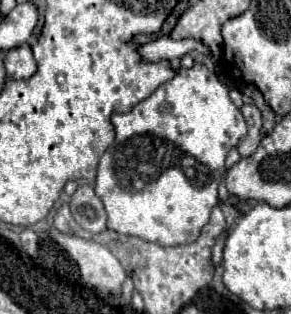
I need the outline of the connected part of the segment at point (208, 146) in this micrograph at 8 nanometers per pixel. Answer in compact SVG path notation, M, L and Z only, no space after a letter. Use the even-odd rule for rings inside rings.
M195 63L191 69L179 69L177 75L163 83L157 91L153 91L145 101L137 103L129 113L121 113L121 115L113 115L111 117L113 125L115 125L115 143L103 153L99 167L97 167L97 181L95 181L95 193L97 197L103 201L105 211L107 211L107 227L111 231L117 231L121 235L135 235L141 237L145 241L153 241L159 245L181 245L181 243L193 243L197 239L197 235L201 233L203 225L209 221L211 209L217 205L217 187L221 183L221 177L225 173L225 157L229 153L229 149L233 149L239 139L243 139L247 135L247 125L245 119L241 115L241 111L231 103L229 99L229 91L227 87L217 79L215 73L211 73L205 65Z

